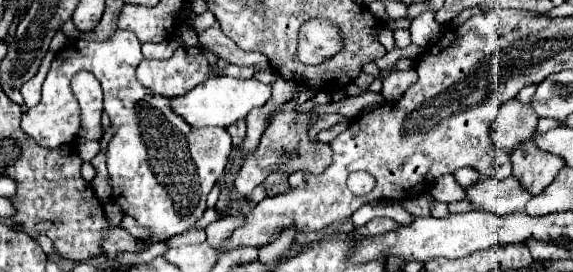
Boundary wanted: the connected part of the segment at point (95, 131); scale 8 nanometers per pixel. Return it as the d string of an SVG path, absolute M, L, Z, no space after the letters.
M80 71L72 79L72 91L82 109L80 137L100 141L104 131L102 131L102 91L98 79L88 71Z

